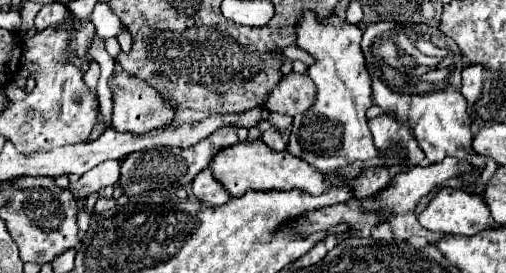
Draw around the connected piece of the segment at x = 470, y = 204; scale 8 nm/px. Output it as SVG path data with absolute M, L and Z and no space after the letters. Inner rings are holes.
M442 188L418 222L430 232L474 236L488 228L490 210L480 196L470 196L460 188Z

